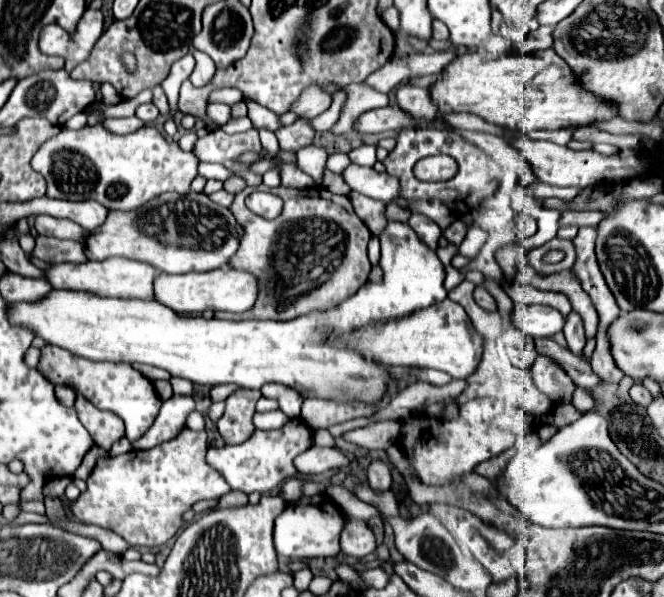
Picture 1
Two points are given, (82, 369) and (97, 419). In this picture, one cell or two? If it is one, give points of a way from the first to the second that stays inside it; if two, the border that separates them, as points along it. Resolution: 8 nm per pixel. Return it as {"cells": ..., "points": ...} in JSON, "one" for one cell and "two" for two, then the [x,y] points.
{"cells":"two","points":[[76,391],[83,394],[99,410],[117,414],[124,422],[126,428],[125,437]]}

